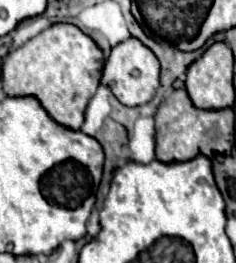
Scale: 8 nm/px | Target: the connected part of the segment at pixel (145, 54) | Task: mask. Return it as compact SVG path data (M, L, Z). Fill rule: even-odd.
M128 37L126 41L112 47L110 57L106 61L106 67L104 67L102 85L108 87L122 105L128 105L128 107L144 105L154 97L154 93L160 85L158 57L146 45L142 45L142 41L138 41L136 37Z

